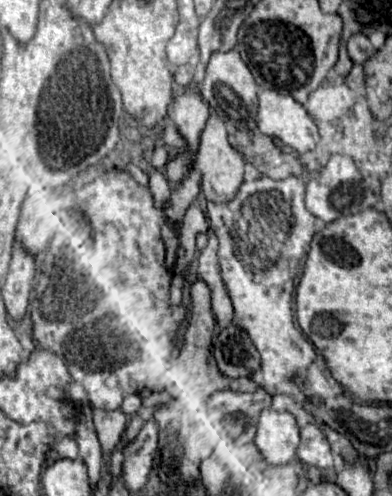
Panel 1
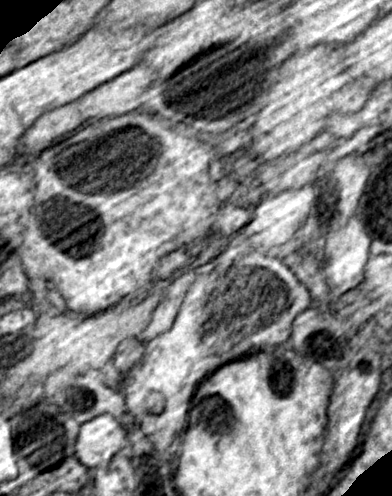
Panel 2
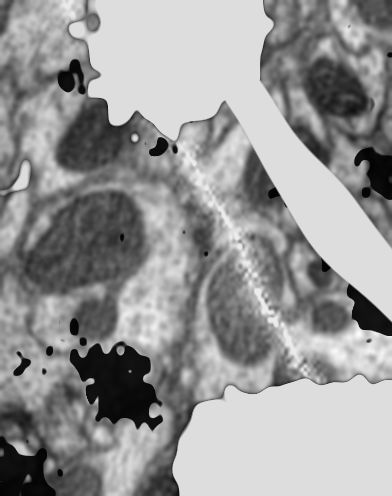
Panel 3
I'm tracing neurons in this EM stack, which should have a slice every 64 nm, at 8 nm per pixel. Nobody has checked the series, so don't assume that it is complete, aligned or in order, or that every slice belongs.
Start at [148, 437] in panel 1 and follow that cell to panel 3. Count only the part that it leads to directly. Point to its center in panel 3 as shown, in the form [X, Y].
[102, 436]

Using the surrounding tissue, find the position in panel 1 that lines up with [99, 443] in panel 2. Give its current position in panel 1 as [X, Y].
[281, 436]

